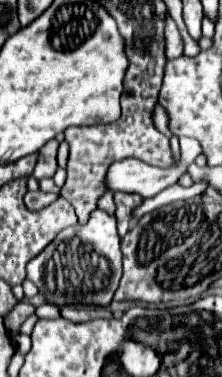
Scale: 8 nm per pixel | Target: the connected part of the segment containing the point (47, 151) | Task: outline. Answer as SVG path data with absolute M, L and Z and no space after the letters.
M51 140L39 150L39 158L37 158L37 164L33 170L33 176L37 180L53 178L53 174L57 170L57 148L59 148L59 142Z

